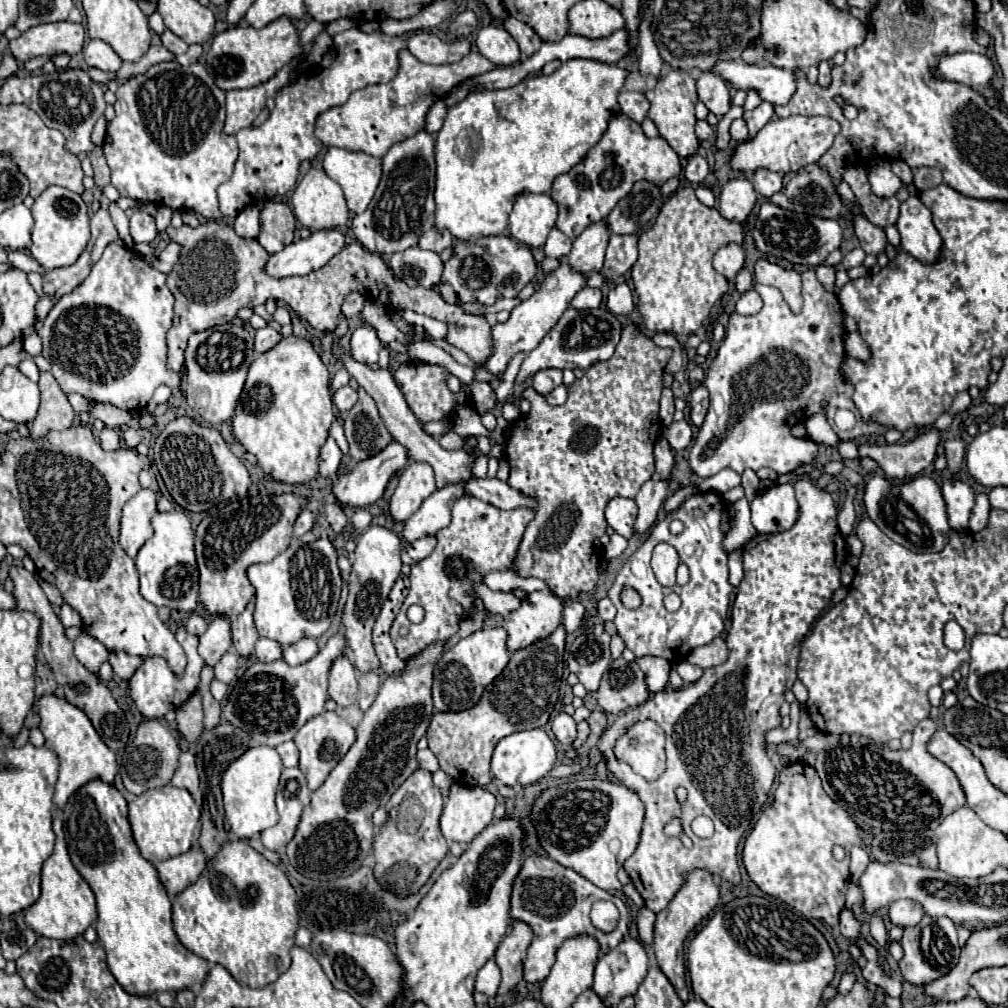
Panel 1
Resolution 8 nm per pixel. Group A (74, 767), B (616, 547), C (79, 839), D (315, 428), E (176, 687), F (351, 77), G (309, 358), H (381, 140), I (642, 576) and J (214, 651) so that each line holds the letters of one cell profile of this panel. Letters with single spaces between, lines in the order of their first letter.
A
B
C
D G
E
F
H
I
J

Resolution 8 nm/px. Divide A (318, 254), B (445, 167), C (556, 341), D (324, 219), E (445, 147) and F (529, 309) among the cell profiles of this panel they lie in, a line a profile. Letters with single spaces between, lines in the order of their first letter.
A
B E
C
D
F

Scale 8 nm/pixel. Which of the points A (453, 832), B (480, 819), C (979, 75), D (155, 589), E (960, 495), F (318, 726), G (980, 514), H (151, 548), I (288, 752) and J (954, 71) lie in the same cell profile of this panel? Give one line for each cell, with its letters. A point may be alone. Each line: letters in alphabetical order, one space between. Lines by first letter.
A B
C J
D H
E
F
G
I

